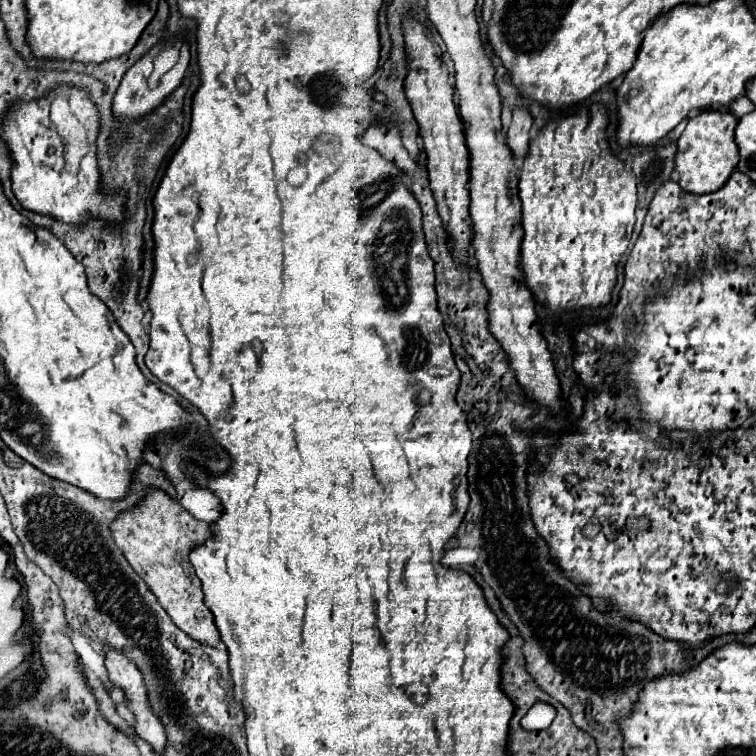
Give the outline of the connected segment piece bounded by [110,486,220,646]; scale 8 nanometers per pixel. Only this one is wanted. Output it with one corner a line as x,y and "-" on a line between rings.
150,486
146,488
144,498
136,506
120,512
112,520
110,532
114,544
124,552
134,572
148,584
148,588
158,598
162,608
174,620
174,624
188,636
206,642
210,646
218,646
220,634
214,624
214,616
202,600
200,582
190,580
192,564
188,560
188,552
192,550
192,546
212,536
210,524
194,518
164,490

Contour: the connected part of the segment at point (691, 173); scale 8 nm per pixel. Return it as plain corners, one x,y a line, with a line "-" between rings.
704,110
688,120
682,136
678,138
678,152
674,168
678,172
678,184
690,194
710,194
726,184
738,164
738,148
734,142
734,128
738,120
728,112

